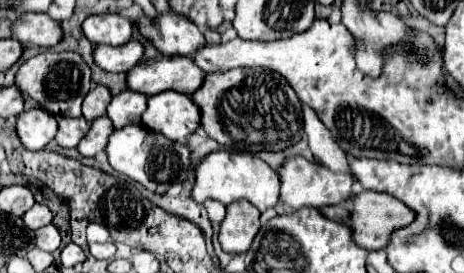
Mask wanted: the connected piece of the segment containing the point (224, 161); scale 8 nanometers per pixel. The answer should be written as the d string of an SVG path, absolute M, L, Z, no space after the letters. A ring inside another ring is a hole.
M230 150L216 151L204 157L202 163L196 167L196 185L194 185L192 195L198 203L212 197L212 199L222 201L224 205L236 199L248 199L260 211L266 211L268 207L276 207L280 201L280 177L278 177L278 171L274 171L266 161L258 159L256 155ZM242 183L252 183L248 185L248 191L244 191L246 195L242 195Z

